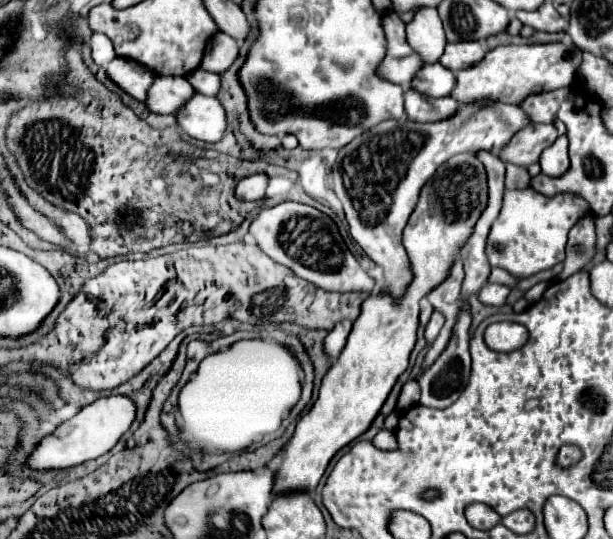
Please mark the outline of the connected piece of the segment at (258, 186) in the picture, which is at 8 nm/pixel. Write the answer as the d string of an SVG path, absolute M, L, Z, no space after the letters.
M257 173L257 175L249 175L245 179L239 181L235 193L237 197L241 197L243 201L257 201L265 197L265 189L267 189L267 175L265 173Z

